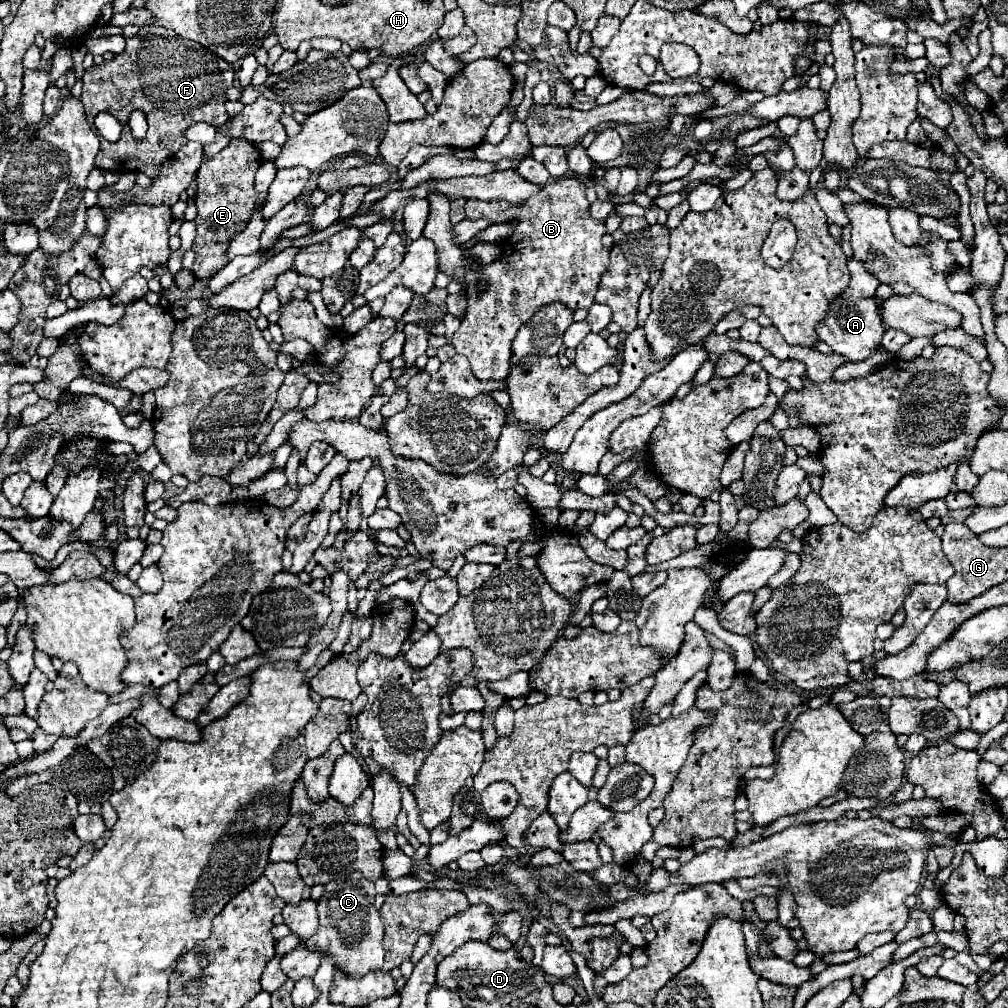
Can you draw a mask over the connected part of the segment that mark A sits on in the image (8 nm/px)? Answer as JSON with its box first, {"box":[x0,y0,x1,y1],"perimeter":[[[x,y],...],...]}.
{"box":[817,295,885,363],"perimeter":[[[839,295],[831,303],[831,311],[833,313],[817,325],[817,335],[819,335],[821,341],[829,343],[829,347],[835,353],[843,355],[851,363],[863,361],[863,359],[877,353],[877,345],[881,343],[881,337],[883,337],[885,329],[881,325],[881,317],[879,317],[879,311],[877,311],[877,301],[873,297],[857,301],[857,303],[843,303],[841,295]]]}

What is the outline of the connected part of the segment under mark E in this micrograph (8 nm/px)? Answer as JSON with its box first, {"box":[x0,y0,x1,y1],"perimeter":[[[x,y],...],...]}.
{"box":[193,139,263,279],"perimeter":[[[231,139],[229,145],[215,157],[203,157],[201,167],[197,171],[197,193],[195,193],[197,237],[193,243],[193,251],[197,255],[197,261],[193,265],[193,273],[197,279],[209,279],[227,265],[225,249],[229,239],[237,231],[241,231],[253,215],[255,207],[253,177],[261,161],[263,157],[259,149],[245,139]]]}

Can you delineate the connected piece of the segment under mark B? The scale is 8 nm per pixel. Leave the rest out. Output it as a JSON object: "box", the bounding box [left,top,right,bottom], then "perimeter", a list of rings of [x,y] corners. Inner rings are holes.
{"box":[451,177,609,381],"perimeter":[[[577,177],[549,181],[539,195],[521,205],[467,199],[465,213],[467,219],[515,223],[513,233],[501,243],[497,261],[481,265],[481,273],[469,273],[469,289],[465,291],[467,311],[451,339],[455,351],[469,359],[477,379],[503,381],[509,375],[511,341],[533,313],[555,301],[573,311],[593,305],[599,277],[609,265],[609,249],[601,243],[607,231],[603,221],[591,217],[589,201],[585,199],[585,183]],[[477,279],[485,279],[487,289],[477,289]]]}

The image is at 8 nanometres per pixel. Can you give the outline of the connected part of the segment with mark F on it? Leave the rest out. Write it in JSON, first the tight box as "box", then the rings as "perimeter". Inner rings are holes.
{"box":[81,25,235,179],"perimeter":[[[159,25],[141,27],[135,37],[127,39],[127,47],[123,53],[115,55],[103,65],[93,65],[81,79],[81,103],[85,107],[89,125],[93,125],[93,119],[101,111],[111,113],[119,123],[123,123],[117,142],[100,138],[95,167],[118,173],[143,171],[151,179],[157,177],[165,159],[175,151],[175,141],[179,141],[179,149],[187,143],[187,127],[199,121],[221,127],[229,119],[229,113],[225,109],[225,91],[233,85],[233,75],[235,71],[231,63],[217,57],[217,53],[213,53],[211,49],[197,45],[195,41],[181,39],[171,29]],[[133,109],[141,109],[147,115],[149,131],[143,141],[133,139],[127,126],[129,113]]]}

